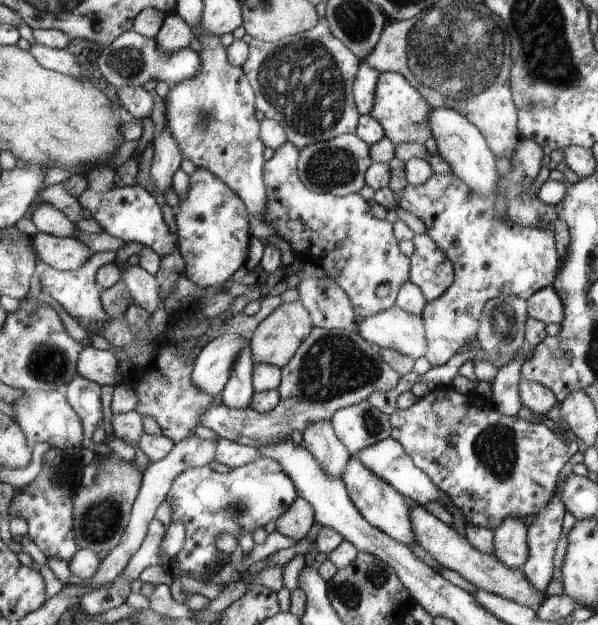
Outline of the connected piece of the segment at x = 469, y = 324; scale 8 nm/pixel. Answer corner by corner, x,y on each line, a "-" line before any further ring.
433,173
427,182
422,185
407,185
401,191
401,199
398,201
399,207
404,211
414,214
423,224
425,224
426,232
425,234
429,235
431,240
434,240
437,243
437,246
445,253
445,256
453,263
454,266
454,281
449,288
433,302
427,303
423,312
420,314
422,316
424,327
426,328
426,337
428,340
428,351
426,354
426,359
430,362
431,366
443,366
448,360
451,360
451,357
461,348
465,346
473,337
477,334
477,329
479,328
479,322
482,315
482,310
484,309
485,304
488,300
497,298
499,295
511,295
517,298
522,298
527,300
532,294
535,294
539,289
544,289
545,287
552,286
553,281
555,280
556,274
558,273
559,267
561,266
562,260
559,253
559,247
557,245
556,234
551,227
534,227
520,225
514,223
507,214
503,213
502,215
496,215
495,210
495,201
497,200
496,195
483,196
477,193
474,193
469,186
465,184
457,175
451,173
448,175
442,175
439,173

